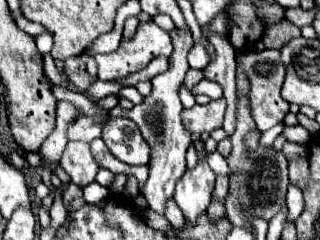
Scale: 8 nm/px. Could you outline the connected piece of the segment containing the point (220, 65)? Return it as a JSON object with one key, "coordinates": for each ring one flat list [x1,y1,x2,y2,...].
{"coordinates":[[210,35,210,43,216,49,216,59,204,69,206,79,216,81,224,89,224,97,228,101,228,111,224,117,222,129,230,137,236,127,236,83,234,83,234,71,236,71,236,51,226,41,224,35]]}

